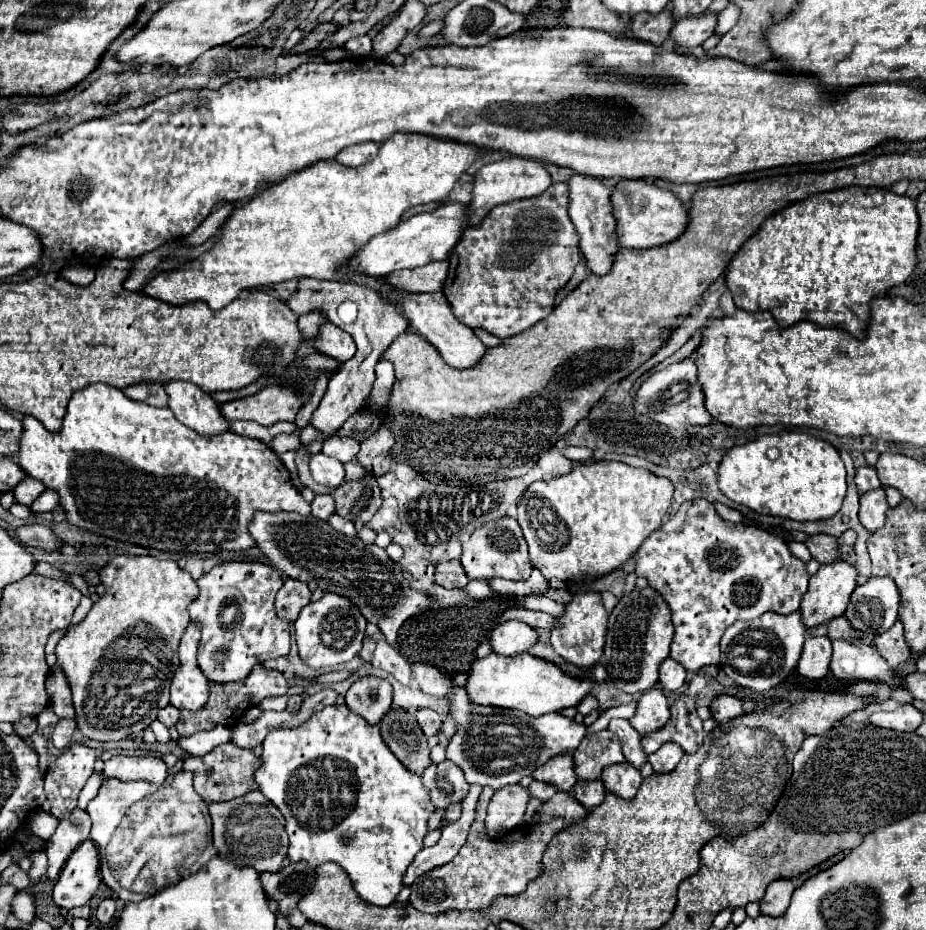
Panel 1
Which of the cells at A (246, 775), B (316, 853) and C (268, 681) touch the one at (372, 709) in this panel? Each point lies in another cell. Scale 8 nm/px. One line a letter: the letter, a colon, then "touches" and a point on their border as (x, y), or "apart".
A: apart
B: touches (360, 716)
C: apart

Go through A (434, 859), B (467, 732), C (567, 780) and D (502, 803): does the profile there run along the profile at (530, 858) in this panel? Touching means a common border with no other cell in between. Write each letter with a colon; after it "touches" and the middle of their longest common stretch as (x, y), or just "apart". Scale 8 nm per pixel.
A: touches (459, 849)
B: touches (488, 787)
C: apart
D: touches (485, 817)

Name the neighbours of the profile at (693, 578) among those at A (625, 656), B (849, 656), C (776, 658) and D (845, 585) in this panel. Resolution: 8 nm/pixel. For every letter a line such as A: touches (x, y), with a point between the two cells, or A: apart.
A: touches (670, 647)
B: apart
C: touches (746, 620)
D: touches (805, 592)

